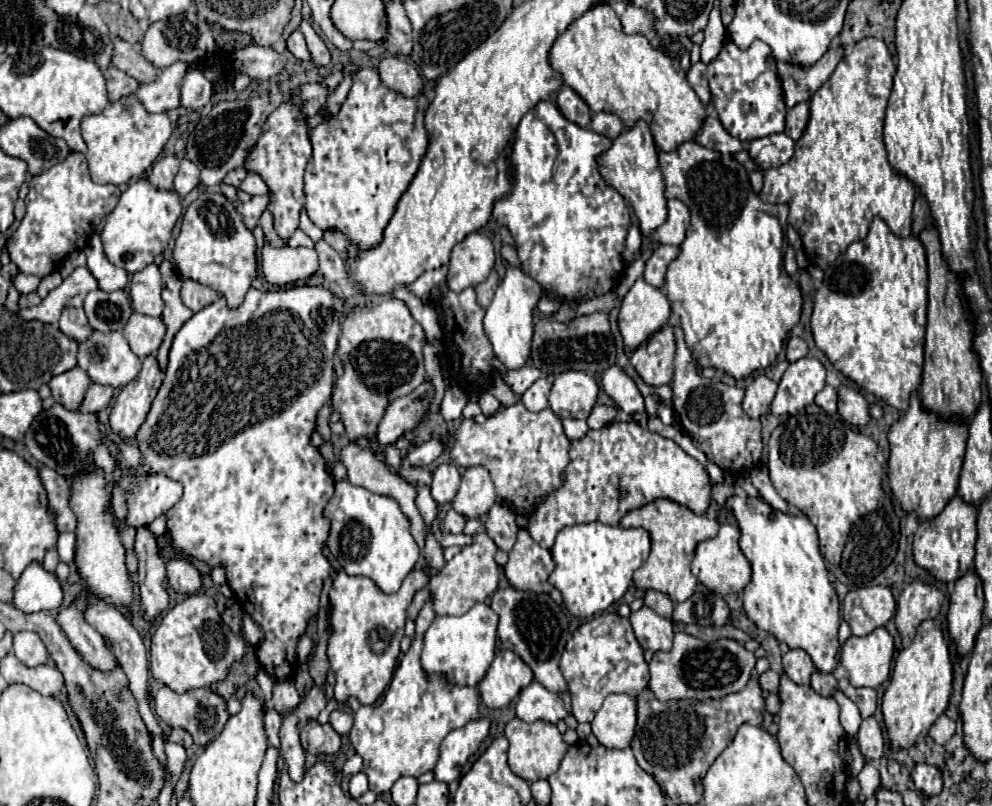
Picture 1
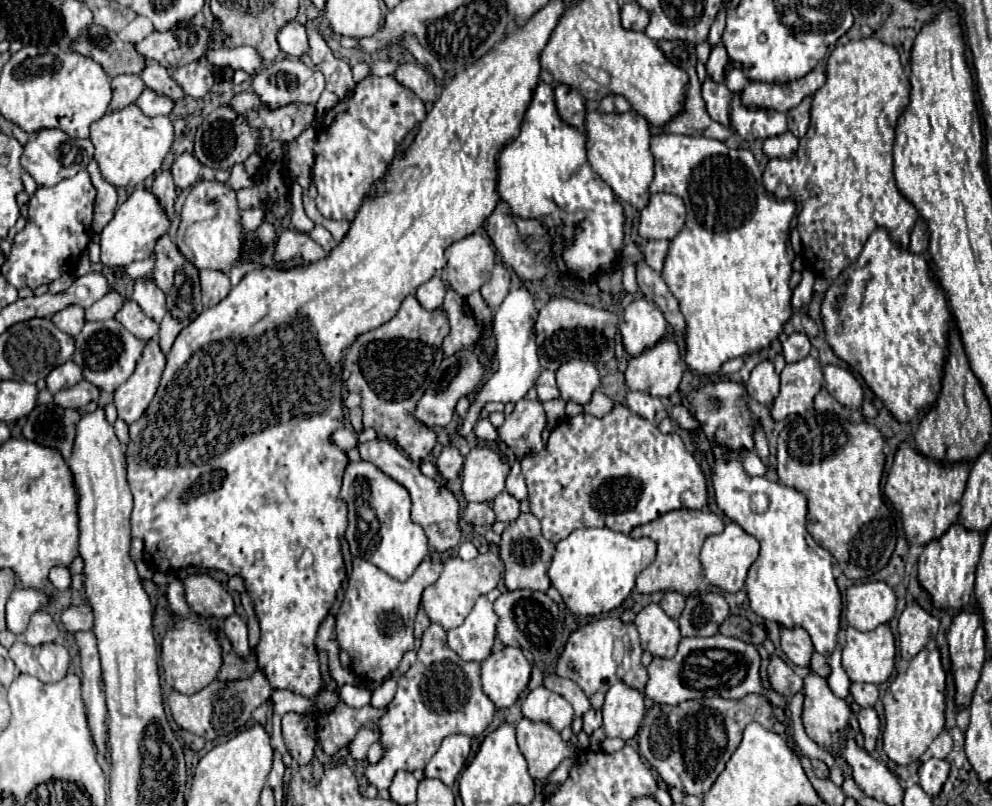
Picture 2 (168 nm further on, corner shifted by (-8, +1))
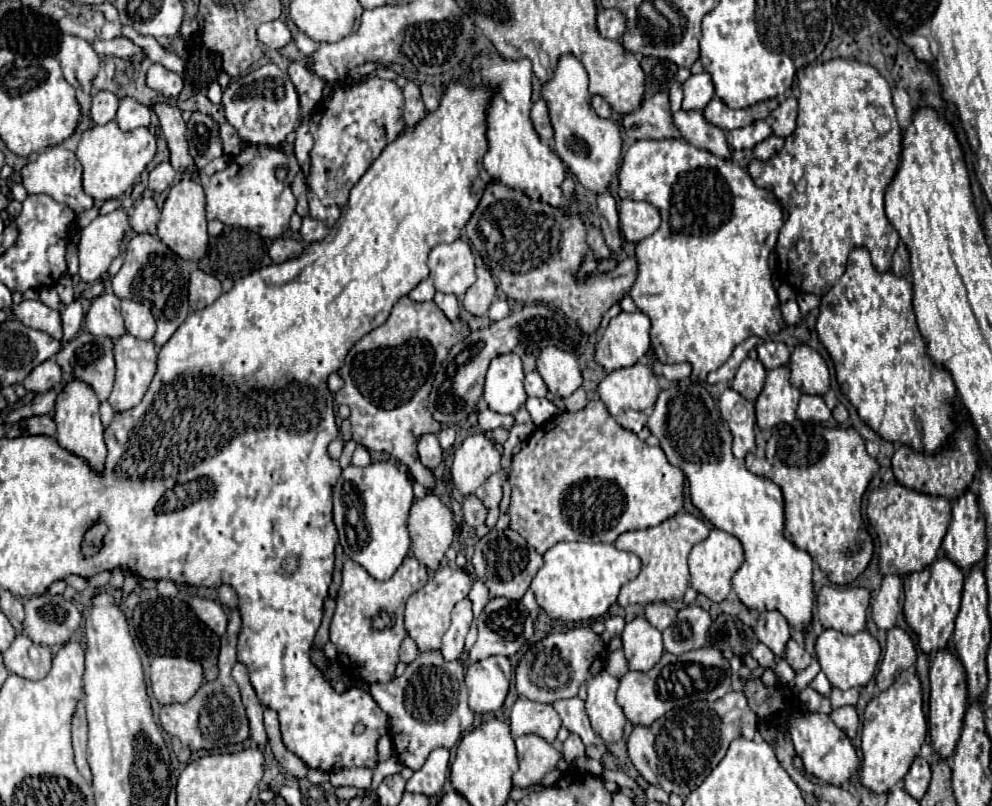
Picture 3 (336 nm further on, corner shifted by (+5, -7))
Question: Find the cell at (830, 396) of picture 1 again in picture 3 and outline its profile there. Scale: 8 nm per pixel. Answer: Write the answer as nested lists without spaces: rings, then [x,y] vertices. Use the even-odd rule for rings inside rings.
[[[801,395],[797,417],[803,421],[827,421],[831,417],[831,411],[821,395]]]

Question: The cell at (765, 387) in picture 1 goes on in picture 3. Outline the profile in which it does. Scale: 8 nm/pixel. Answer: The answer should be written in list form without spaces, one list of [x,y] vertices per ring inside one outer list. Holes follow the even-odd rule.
[[[747,357],[739,365],[739,369],[731,381],[731,387],[737,393],[741,393],[745,399],[755,401],[763,389],[763,383],[765,383],[765,367],[761,365],[761,361]]]

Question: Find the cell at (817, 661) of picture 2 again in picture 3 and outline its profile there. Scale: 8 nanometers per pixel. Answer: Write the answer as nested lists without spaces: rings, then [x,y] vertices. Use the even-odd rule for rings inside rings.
[[[789,639],[787,641],[787,649],[785,649],[785,659],[787,659],[787,663],[799,673],[799,671],[803,671],[803,669],[807,669],[809,667],[809,663],[811,663],[811,655],[805,651],[805,647],[803,645],[799,645],[795,639]]]

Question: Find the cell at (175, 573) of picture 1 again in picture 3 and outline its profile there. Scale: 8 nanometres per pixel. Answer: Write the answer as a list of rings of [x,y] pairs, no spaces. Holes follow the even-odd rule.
[[[193,597],[189,601],[191,609],[195,611],[195,615],[211,629],[215,631],[217,635],[223,635],[225,629],[227,629],[227,615],[223,611],[223,607],[217,603],[217,601],[211,601],[211,599],[199,599],[199,597]]]

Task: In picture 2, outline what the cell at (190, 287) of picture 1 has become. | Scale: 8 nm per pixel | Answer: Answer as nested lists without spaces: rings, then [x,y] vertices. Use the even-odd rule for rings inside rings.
[[[204,269],[200,271],[200,287],[202,287],[202,305],[208,309],[220,303],[228,295],[230,279],[222,271]]]

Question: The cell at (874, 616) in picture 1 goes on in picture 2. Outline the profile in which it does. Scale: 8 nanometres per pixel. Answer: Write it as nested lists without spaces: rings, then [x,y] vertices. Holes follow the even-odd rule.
[[[884,581],[860,583],[846,589],[846,619],[858,631],[872,631],[896,613],[896,593]]]

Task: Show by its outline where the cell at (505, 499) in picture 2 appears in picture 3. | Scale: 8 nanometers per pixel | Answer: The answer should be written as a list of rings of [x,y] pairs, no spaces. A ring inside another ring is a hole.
[[[493,473],[477,491],[475,495],[485,503],[487,509],[493,509],[493,507],[499,507],[501,503],[501,497],[503,497],[503,491],[501,491],[501,479],[497,473]]]

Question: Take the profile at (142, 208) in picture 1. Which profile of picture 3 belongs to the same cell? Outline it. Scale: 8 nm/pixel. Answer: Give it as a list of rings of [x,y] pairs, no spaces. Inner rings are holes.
[[[123,209],[95,217],[87,227],[81,229],[77,243],[79,277],[85,283],[101,279],[111,261],[119,255],[119,243],[131,235],[129,215]]]

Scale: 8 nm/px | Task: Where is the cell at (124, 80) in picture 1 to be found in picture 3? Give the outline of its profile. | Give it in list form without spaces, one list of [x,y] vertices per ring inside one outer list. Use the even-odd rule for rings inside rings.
[[[99,91],[99,93],[93,97],[91,119],[93,119],[97,125],[109,123],[111,119],[115,119],[117,105],[119,105],[117,95],[113,95],[113,93],[109,93],[109,91]]]

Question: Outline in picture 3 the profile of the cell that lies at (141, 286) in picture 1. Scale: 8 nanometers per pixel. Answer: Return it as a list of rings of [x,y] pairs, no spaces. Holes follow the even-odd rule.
[[[123,299],[121,313],[125,319],[125,329],[137,339],[153,339],[155,335],[155,319],[151,315],[151,308],[147,304]]]

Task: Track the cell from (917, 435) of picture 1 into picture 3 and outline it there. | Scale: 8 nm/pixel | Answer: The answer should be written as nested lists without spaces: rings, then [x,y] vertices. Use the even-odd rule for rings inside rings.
[[[897,481],[879,487],[867,503],[867,517],[879,537],[879,571],[883,575],[907,575],[931,565],[937,559],[941,541],[951,521],[951,501],[911,491]]]

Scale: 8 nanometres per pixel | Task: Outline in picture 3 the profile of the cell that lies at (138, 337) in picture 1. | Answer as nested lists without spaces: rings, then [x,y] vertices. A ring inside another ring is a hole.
[[[103,293],[91,299],[91,307],[85,313],[85,329],[97,337],[121,337],[125,333],[125,327],[119,303],[121,299],[113,293]]]

